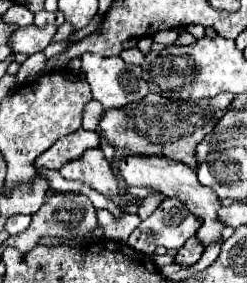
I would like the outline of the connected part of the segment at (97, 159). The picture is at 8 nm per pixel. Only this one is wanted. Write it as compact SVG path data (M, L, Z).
M90 149L84 151L78 159L64 163L60 167L60 175L64 179L74 179L80 181L98 193L106 197L116 197L118 195L118 179L112 173L110 163L106 161L102 149Z

